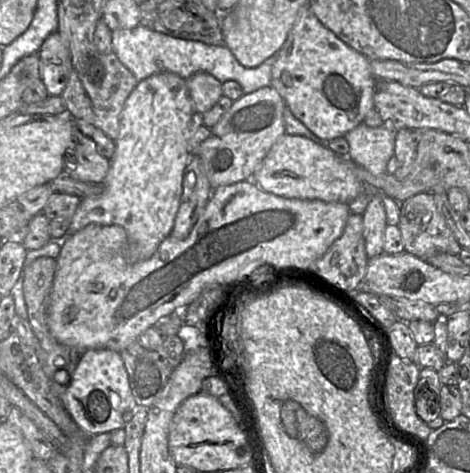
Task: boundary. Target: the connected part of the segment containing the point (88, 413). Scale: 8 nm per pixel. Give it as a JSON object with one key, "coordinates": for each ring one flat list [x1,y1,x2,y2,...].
{"coordinates":[[90,349,84,352,67,390,59,399,75,423,88,436,124,429,138,406,124,361,119,352,111,349]]}

